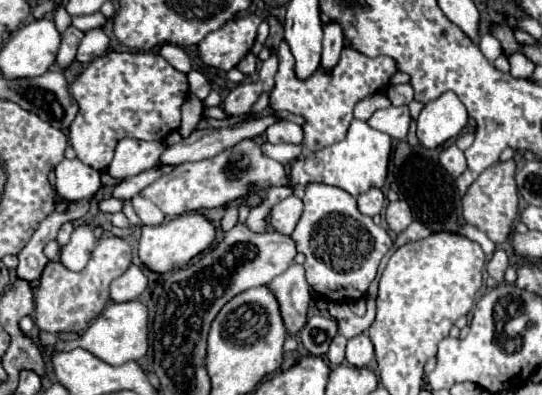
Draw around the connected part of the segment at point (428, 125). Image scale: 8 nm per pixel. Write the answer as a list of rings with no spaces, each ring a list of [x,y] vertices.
[[[443,93],[441,97],[425,103],[417,119],[419,141],[433,149],[445,141],[457,137],[467,125],[467,109],[455,93]]]

